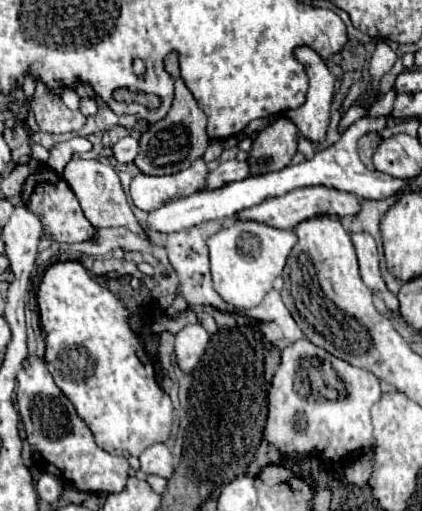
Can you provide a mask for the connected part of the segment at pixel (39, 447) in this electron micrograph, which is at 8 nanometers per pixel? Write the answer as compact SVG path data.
M30 355L22 371L18 373L18 393L16 393L18 413L22 417L26 439L32 449L34 463L56 477L72 481L78 491L88 493L120 493L126 487L128 479L128 459L106 453L94 443L94 437L76 415L72 403L56 387L50 371L46 369L44 359Z

